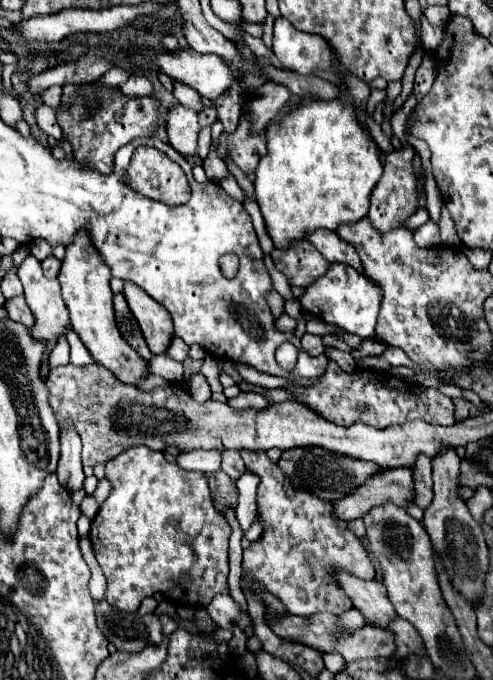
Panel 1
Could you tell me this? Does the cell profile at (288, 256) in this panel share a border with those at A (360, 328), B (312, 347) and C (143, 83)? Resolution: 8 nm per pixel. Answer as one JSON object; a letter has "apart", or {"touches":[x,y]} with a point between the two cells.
{"A":{"touches":[319,277]},"B":"apart","C":"apart"}

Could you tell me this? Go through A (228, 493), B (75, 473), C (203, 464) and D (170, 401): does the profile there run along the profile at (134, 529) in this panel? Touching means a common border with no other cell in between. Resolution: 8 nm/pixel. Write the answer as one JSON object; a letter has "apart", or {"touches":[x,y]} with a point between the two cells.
{"A":{"touches":[215,505]},"B":"apart","C":{"touches":[188,470]},"D":{"touches":[134,446]}}

